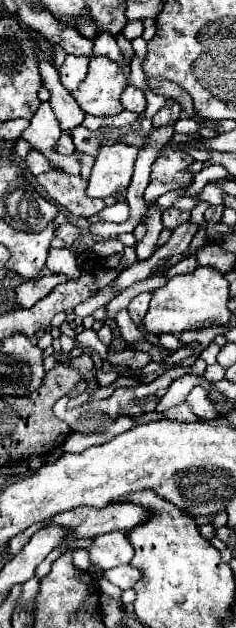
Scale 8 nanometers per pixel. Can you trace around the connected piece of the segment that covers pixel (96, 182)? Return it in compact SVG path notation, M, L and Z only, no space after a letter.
M110 144L102 146L96 164L90 174L88 190L92 198L106 198L114 192L126 190L134 172L134 160L138 150L128 144Z

